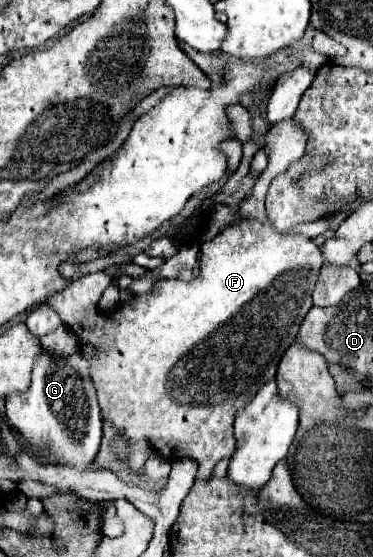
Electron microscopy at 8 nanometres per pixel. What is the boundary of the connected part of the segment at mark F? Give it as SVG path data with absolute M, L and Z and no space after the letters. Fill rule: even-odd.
M305 154L301 160L293 162L283 174L275 176L273 182L269 184L269 192L267 192L267 198L265 198L265 208L267 208L267 220L265 222L259 222L255 218L243 218L243 222L235 228L235 226L227 226L219 236L215 236L213 240L207 240L201 244L201 274L189 282L183 282L179 278L169 278L169 280L159 280L153 284L153 290L151 292L145 292L145 294L137 294L133 296L131 302L123 304L121 310L117 310L115 314L111 316L101 316L97 310L97 304L99 298L103 294L103 290L113 282L111 276L107 276L105 272L95 272L95 274L87 274L87 276L81 276L79 280L71 282L65 290L61 292L55 292L53 296L49 296L49 304L59 312L61 320L77 334L79 342L81 342L81 348L83 348L83 354L91 360L91 378L93 378L93 384L97 388L97 398L99 398L99 406L101 406L101 416L107 418L109 422L113 422L113 426L117 430L123 430L131 442L139 442L139 440L147 440L151 442L153 446L157 444L163 444L163 458L167 458L169 462L175 462L175 460L181 460L181 458L195 458L199 462L199 468L197 471L196 479L205 479L211 472L213 472L213 466L223 460L223 458L231 458L233 452L235 452L235 436L233 436L233 418L235 418L235 412L239 412L241 408L245 408L253 396L257 394L257 390L275 378L277 374L277 366L279 366L279 360L283 356L283 352L289 348L289 344L293 344L293 340L297 338L297 332L299 332L299 326L305 318L305 314L309 312L309 308L313 306L311 304L311 292L313 292L313 286L315 286L315 280L317 280L317 270L323 266L323 252L321 248L315 244L313 238L307 238L307 236L299 236L293 232L293 228L297 224L303 224L303 222L315 222L323 216L331 216L339 210L339 202L335 200L335 190L331 192L331 196L305 196L303 188L299 186L299 178L309 174L309 172L319 172L319 170L325 170L329 166L329 160L327 156L313 156L313 154Z

